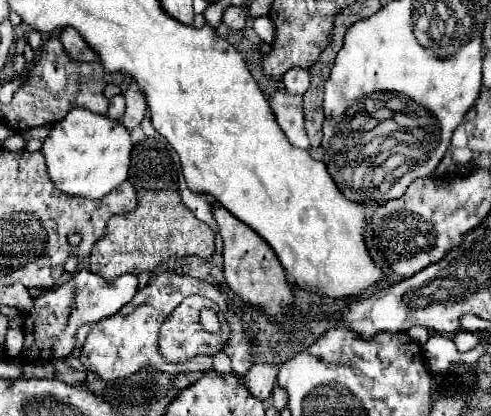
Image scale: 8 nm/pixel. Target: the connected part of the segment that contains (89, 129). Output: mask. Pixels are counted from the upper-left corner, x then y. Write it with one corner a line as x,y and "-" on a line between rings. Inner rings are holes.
73,108
69,116
59,120
49,130
47,138
43,140
41,152
45,156
53,184
63,194
99,200
127,180
131,148
133,144
129,132
119,122
103,114
93,114
83,108

